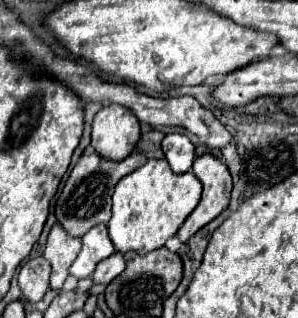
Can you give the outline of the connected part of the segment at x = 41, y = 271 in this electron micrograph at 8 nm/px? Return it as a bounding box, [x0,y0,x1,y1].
[18,256,50,302]

